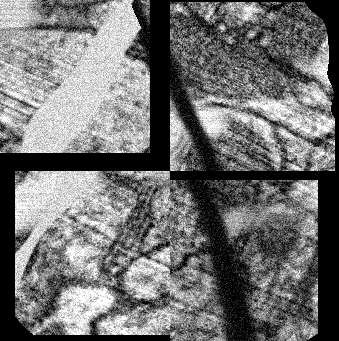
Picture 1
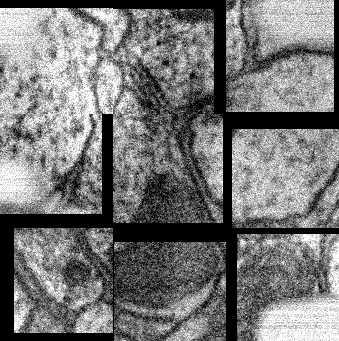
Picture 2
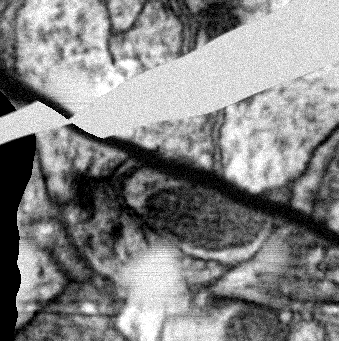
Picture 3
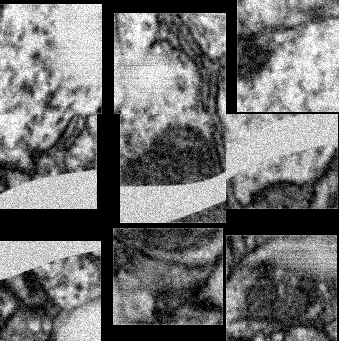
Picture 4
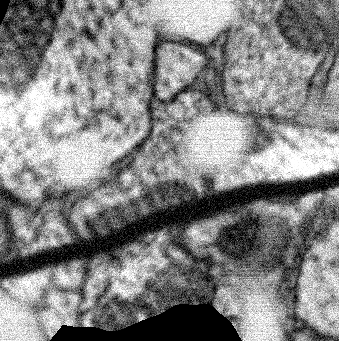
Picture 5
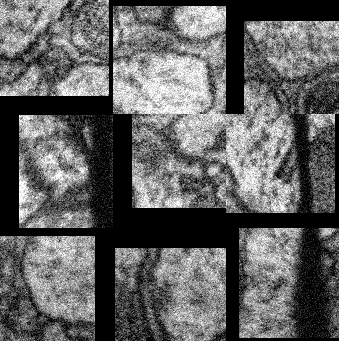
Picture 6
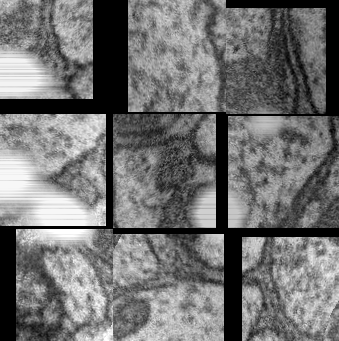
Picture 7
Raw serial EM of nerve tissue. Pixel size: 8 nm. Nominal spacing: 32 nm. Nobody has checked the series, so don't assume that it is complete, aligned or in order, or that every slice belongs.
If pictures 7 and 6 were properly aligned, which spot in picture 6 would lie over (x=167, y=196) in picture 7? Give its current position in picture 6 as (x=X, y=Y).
(x=189, y=200)

